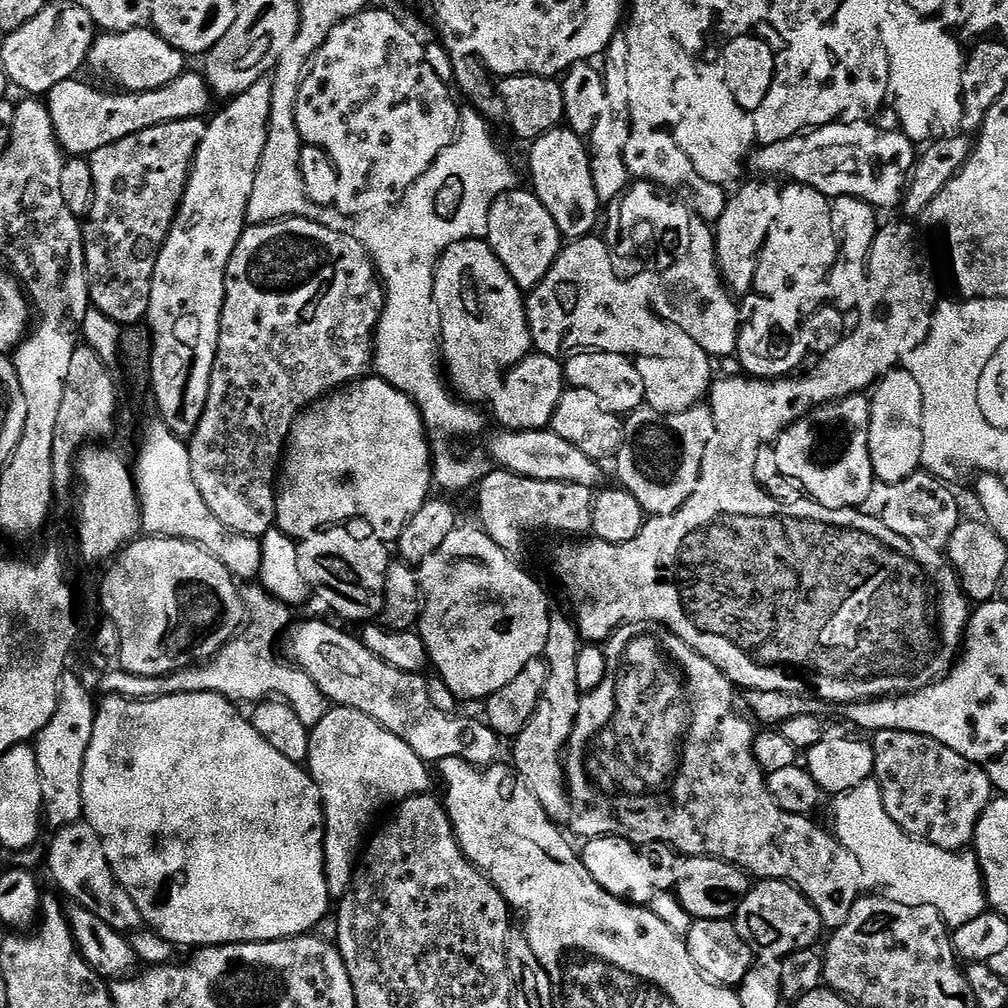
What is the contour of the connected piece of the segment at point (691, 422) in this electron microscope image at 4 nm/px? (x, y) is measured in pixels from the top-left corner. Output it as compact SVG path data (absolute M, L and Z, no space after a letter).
M697 404L690 410L674 414L672 426L680 432L679 440L674 440L674 462L670 468L662 468L662 472L654 472L644 478L644 474L634 478L634 490L631 495L644 508L645 513L652 516L669 516L676 513L682 505L689 500L690 494L697 488L700 481L700 470L698 468L698 458L702 452L702 446L709 446L712 436L715 435L714 418L709 405Z

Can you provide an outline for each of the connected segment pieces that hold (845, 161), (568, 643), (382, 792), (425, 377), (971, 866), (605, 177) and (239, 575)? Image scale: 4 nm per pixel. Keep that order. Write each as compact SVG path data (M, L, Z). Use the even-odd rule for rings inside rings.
M831 123L821 128L811 129L799 136L786 138L782 142L757 147L750 156L752 168L757 172L755 174L757 177L776 178L772 176L785 176L783 178L785 181L805 184L829 198L853 196L856 199L864 200L876 210L896 208L901 203L905 193L909 173L916 165L917 145L915 143L904 144L904 140L900 140L900 144L896 144L896 148L892 148L892 144L888 144L888 130L880 130L875 133L875 137L879 138L880 142L877 143L872 140L867 145L868 148L863 148L862 145L856 144L856 130L858 128L855 123Z
M549 615L550 634L546 638L543 661L548 665L548 687L544 689L543 703L547 706L537 708L532 715L531 723L528 727L515 737L516 756L524 760L529 756L536 760L533 764L528 764L522 768L523 775L529 785L540 797L542 806L548 811L549 816L559 817L559 812L569 807L570 801L566 795L566 768L562 763L562 749L567 745L568 739L572 737L572 731L576 725L576 715L580 709L578 699L578 654L582 647L580 631L576 629L576 621L571 615L556 616ZM540 724L548 724L548 733L544 737L544 728Z
M339 706L329 707L327 714L322 718L322 722L318 722L316 727L311 729L310 733L309 754L306 761L306 768L311 775L313 782L320 787L320 796L324 799L324 869L326 870L326 886L328 887L329 897L339 898L344 896L348 892L348 887L352 885L352 875L356 872L357 863L362 855L362 849L366 844L366 837L373 827L372 816L378 815L387 804L389 804L389 806L395 806L399 804L401 800L408 800L411 796L425 795L425 793L429 791L429 765L418 754L414 754L414 750L410 746L406 746L406 742L402 742L402 738L390 734L390 730L386 730L382 727L377 720L370 718L366 714L362 714L353 708L341 708Z
M424 292L420 296L385 296L383 314L380 316L379 326L376 330L374 341L373 367L379 379L387 381L398 390L402 390L416 404L423 418L425 429L427 430L430 449L432 453L433 483L435 487L456 494L470 487L472 489L485 479L492 471L491 463L487 457L476 458L474 460L458 460L452 444L458 438L476 434L484 428L484 418L475 409L475 405L457 400L450 396L451 391L447 388L440 365L440 327L437 306L433 300L428 300Z
M870 779L862 782L857 788L852 788L848 792L839 793L835 797L836 800L832 804L832 824L830 823L831 831L834 833L837 840L842 846L846 846L846 850L850 850L850 854L854 854L854 858L858 858L858 866L862 866L862 874L864 875L864 884L870 886L873 884L873 889L883 890L891 899L903 900L905 902L915 902L918 904L929 904L938 910L938 914L942 914L945 924L949 929L955 930L966 926L966 922L974 922L974 918L978 918L989 907L988 898L984 891L984 875L980 872L980 862L976 859L971 851L951 852L950 850L942 850L942 846L934 846L925 840L917 840L910 833L904 832L902 826L898 826L898 822L894 822L894 818L890 818L890 814L886 814L886 806L882 802L882 790L880 783L876 779Z
M617 32L605 52L602 78L606 90L606 107L588 137L592 174L601 203L614 201L631 183L631 175L624 164L624 150L632 133L631 88L628 73L628 42L625 33Z
M194 480L182 486L182 490L182 504L140 502L140 523L143 531L152 536L169 536L175 540L189 540L200 544L209 552L213 552L237 581L255 581L262 570L261 541L255 536L239 536L236 532L228 531L226 526L222 526L222 522L218 522L218 518L214 518L214 514L210 512L210 506L206 506L206 501Z

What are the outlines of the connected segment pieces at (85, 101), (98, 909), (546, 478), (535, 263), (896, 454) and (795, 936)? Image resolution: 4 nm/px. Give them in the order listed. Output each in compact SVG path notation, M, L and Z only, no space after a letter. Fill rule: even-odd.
M73 78L59 82L48 92L46 103L50 122L54 122L56 141L69 157L87 158L94 150L102 150L102 146L110 146L130 134L158 126L156 112L152 112L152 96L147 92L115 91L103 92L83 84L80 78Z
M86 822L71 824L59 829L52 840L52 849L48 852L48 868L56 879L56 884L69 897L73 904L81 904L90 914L98 914L106 926L115 932L131 934L141 927L138 906L134 906L134 898L126 894L118 878L108 865L106 854L102 850L102 842L98 834Z
M551 430L538 432L509 432L499 433L492 440L491 459L505 472L513 472L515 476L534 478L542 482L566 482L574 486L586 486L595 489L596 483L603 478L604 472L597 461L592 460L578 446L566 442L558 433Z
M522 191L506 192L493 202L486 239L516 285L522 290L531 290L538 287L550 266L554 266L562 247L562 235L534 191Z
M892 376L884 388L873 389L870 426L870 456L877 479L885 485L896 484L917 471L921 465L920 455L920 392L918 386L906 378L905 388L896 388L896 376Z
M761 880L753 883L736 905L734 923L744 943L762 960L783 960L791 952L813 947L825 931L815 906L787 880Z

